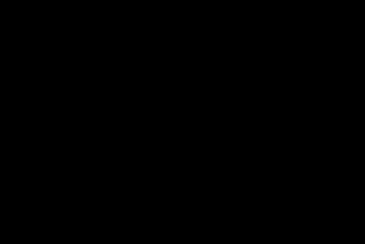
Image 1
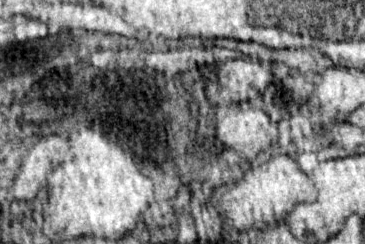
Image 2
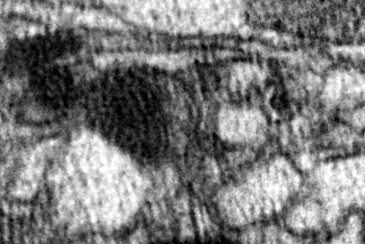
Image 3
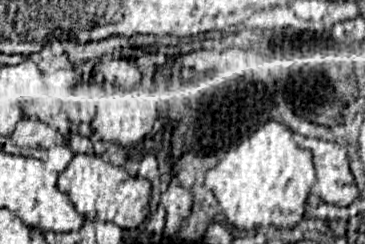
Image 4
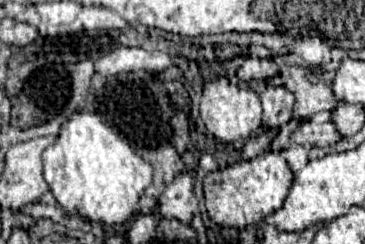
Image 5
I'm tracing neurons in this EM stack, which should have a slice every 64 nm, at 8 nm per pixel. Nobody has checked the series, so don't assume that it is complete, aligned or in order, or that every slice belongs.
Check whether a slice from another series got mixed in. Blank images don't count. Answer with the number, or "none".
none

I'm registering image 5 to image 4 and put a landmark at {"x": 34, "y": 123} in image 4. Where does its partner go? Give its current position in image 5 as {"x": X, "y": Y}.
{"x": 324, "y": 123}

